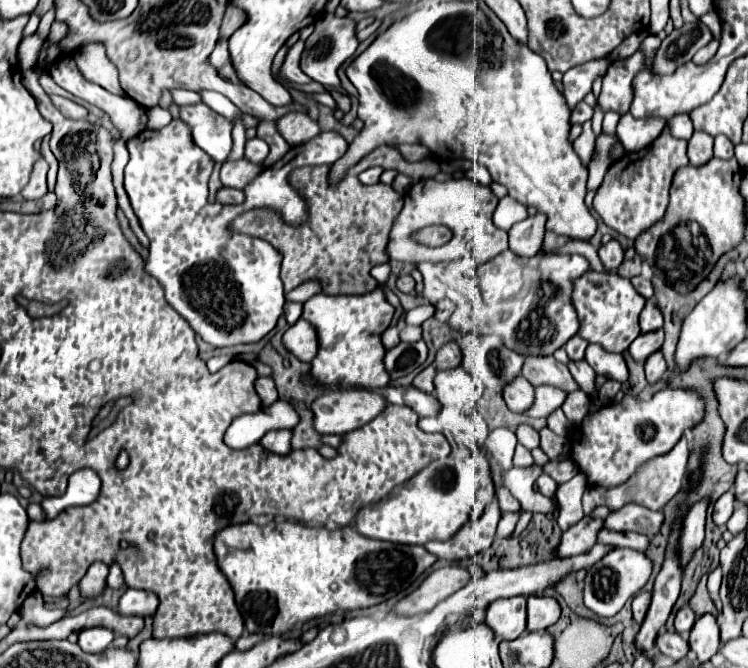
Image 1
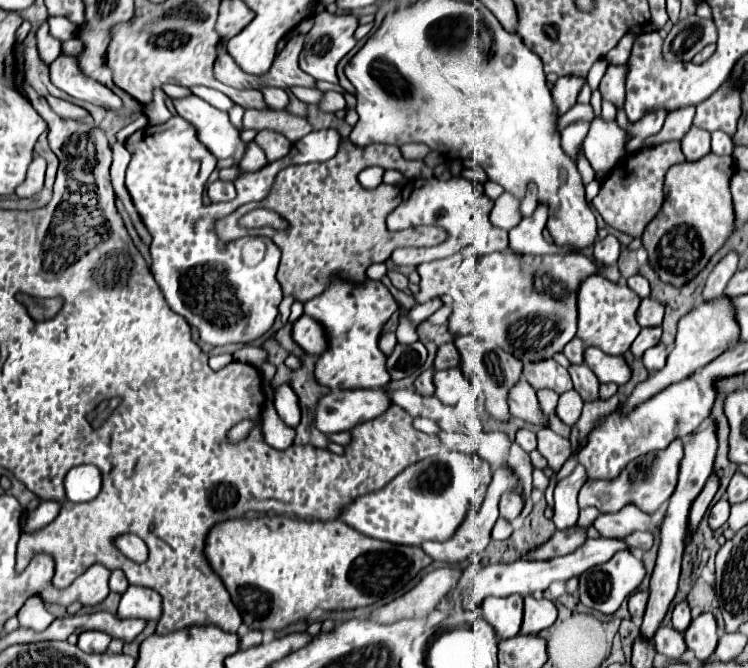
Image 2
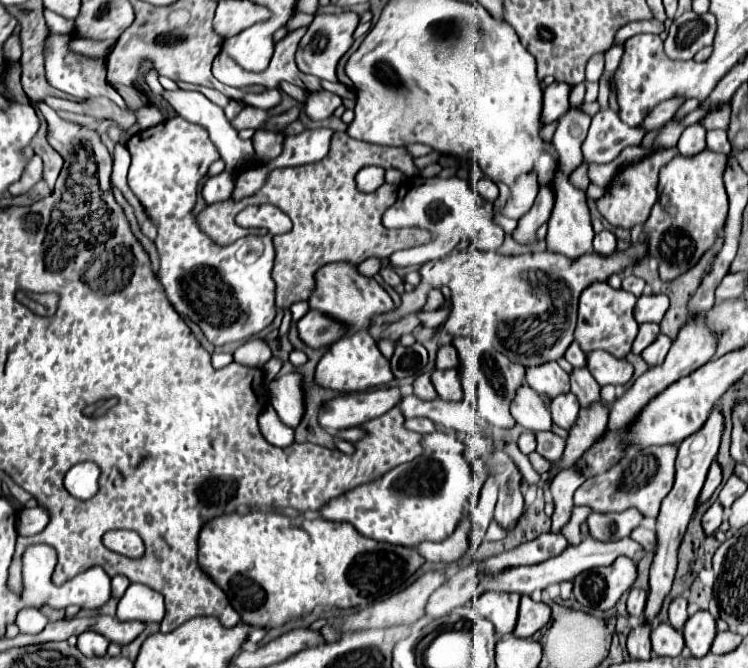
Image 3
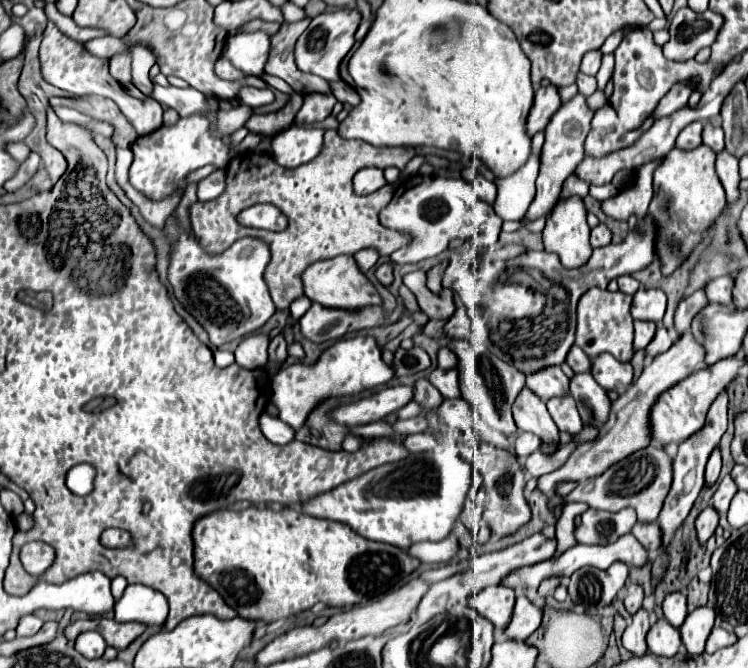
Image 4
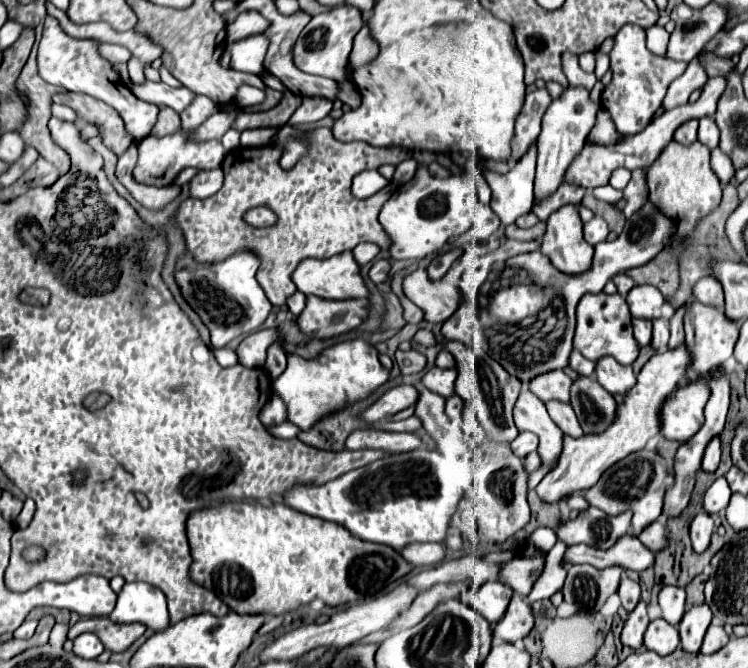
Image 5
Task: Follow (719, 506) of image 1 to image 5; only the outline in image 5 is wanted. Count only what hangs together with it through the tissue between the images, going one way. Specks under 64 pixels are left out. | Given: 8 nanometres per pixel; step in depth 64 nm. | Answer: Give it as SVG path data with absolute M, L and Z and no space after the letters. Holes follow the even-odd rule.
M700 512L690 522L690 540L692 540L692 550L696 554L702 554L708 548L712 532L714 532L714 520L706 512Z

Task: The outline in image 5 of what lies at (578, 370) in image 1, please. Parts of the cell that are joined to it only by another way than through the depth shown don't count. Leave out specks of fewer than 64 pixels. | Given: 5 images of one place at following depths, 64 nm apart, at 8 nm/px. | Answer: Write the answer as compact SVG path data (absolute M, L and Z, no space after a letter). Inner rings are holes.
M582 376L572 384L572 408L576 412L576 418L584 430L584 434L600 434L604 432L614 420L616 420L616 400L612 394L608 394L594 378Z

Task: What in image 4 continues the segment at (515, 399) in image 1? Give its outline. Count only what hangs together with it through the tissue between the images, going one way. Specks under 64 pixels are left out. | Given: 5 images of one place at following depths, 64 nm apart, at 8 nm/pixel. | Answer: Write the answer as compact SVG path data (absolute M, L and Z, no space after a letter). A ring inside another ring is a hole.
M528 388L520 392L520 396L516 398L516 404L512 406L512 412L514 412L514 422L518 430L538 434L544 444L560 442L560 436L558 436L560 430L550 420L546 404L536 394L532 394Z

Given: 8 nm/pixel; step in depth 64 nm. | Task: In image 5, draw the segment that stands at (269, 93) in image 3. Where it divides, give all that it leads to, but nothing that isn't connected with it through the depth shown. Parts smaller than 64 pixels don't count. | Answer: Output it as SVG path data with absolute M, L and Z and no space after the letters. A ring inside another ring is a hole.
M242 85L236 94L235 102L244 108L244 106L252 106L252 104L260 104L265 98L265 92L249 85Z

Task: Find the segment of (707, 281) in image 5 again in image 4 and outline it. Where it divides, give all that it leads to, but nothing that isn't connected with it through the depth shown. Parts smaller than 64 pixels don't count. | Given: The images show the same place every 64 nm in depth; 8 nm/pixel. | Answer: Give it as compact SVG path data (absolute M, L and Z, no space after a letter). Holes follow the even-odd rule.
M722 276L722 278L710 278L704 284L704 294L708 298L708 302L716 302L716 304L724 304L728 306L732 300L732 278L730 276Z

